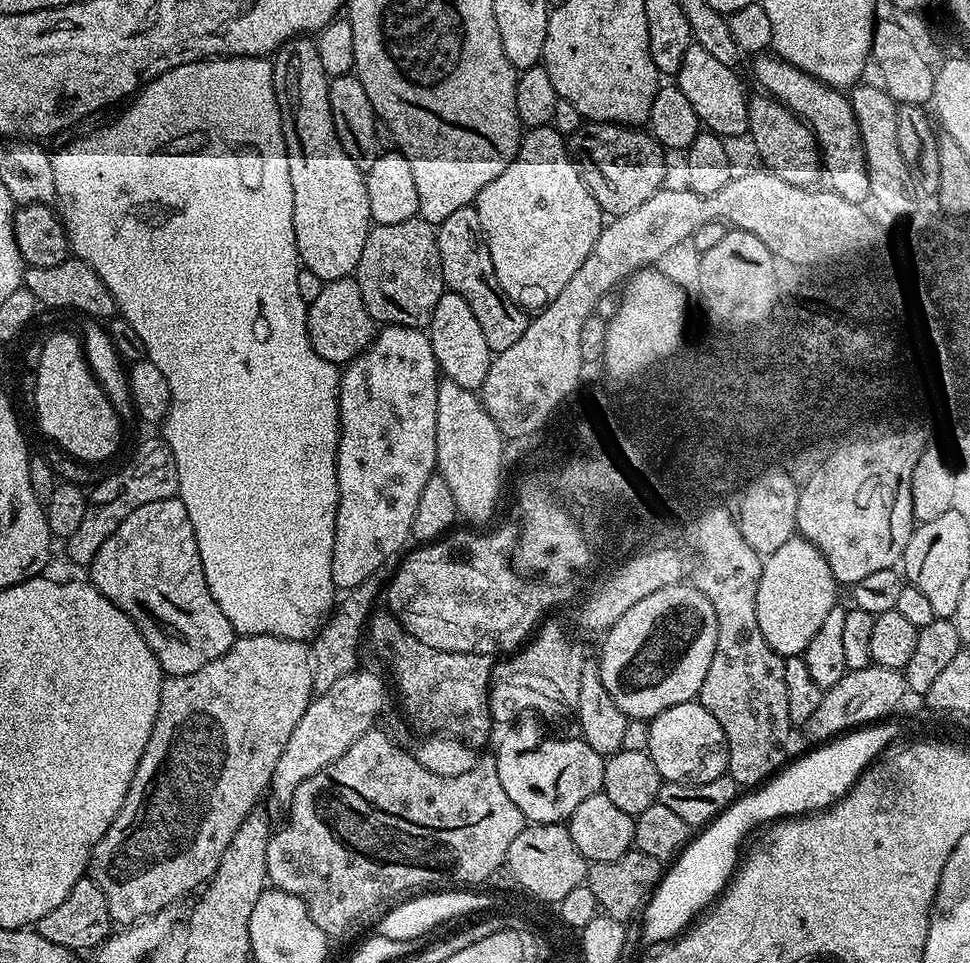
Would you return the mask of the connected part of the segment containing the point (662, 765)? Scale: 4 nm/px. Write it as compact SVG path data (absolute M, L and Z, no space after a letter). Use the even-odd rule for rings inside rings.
M699 702L670 706L651 720L648 726L648 757L658 766L661 781L679 784L714 782L728 770L728 743L718 718Z

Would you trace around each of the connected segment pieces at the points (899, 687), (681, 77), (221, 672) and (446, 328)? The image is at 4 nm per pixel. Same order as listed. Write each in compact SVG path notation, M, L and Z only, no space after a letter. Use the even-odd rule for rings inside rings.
M868 665L851 669L834 686L825 689L824 696L814 714L803 725L803 732L812 744L820 744L846 731L868 726L885 719L892 710L899 709L902 696L908 691L903 673L899 669Z
M693 42L682 57L682 64L674 75L676 87L686 94L694 114L698 114L701 125L707 131L721 138L728 136L748 136L749 93L744 93L744 84L740 81L739 71L735 67L718 62L717 59Z
M237 635L236 640L222 654L222 658L216 658L202 670L194 674L182 674L181 676L168 676L162 686L160 695L160 709L158 718L154 722L154 730L146 742L146 750L138 762L138 770L134 770L134 778L130 782L130 790L124 799L122 810L118 818L106 830L106 834L94 846L92 857L88 863L88 872L94 882L98 882L98 890L106 897L106 906L110 906L110 918L120 917L120 920L132 920L132 917L140 916L140 913L152 912L160 908L160 905L169 905L176 901L183 901L189 894L208 883L218 870L218 862L222 862L222 854L226 854L226 846L238 834L238 826L257 807L260 795L269 791L272 783L272 771L278 766L278 758L282 758L282 750L286 750L286 742L290 742L290 734L294 734L294 726L302 722L302 714L306 714L308 705L312 703L314 693L312 691L312 658L310 648L303 640L287 640L277 636L242 636Z
M445 290L442 298L438 298L438 306L434 306L432 321L426 331L434 350L437 369L447 379L458 382L458 386L479 390L486 382L486 374L490 374L494 354L486 342L486 334L482 334L482 326L478 326L478 318L474 318L474 310L470 310L466 303L466 298Z

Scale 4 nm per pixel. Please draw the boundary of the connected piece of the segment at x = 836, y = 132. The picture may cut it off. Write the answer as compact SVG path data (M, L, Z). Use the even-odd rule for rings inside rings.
M760 54L753 60L756 61L752 64L752 76L764 87L761 89L786 105L812 128L822 153L823 171L824 168L828 171L827 187L846 198L846 202L863 205L870 197L870 174L851 99L841 89L822 83L775 54Z

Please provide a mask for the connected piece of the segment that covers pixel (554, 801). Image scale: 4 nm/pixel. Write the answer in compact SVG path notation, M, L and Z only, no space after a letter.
M536 714L521 716L505 731L508 733L501 738L494 759L502 790L506 790L510 802L522 810L525 821L558 824L567 821L590 794L603 789L605 757L599 756L582 738L559 740L556 736L547 736L540 720Z

